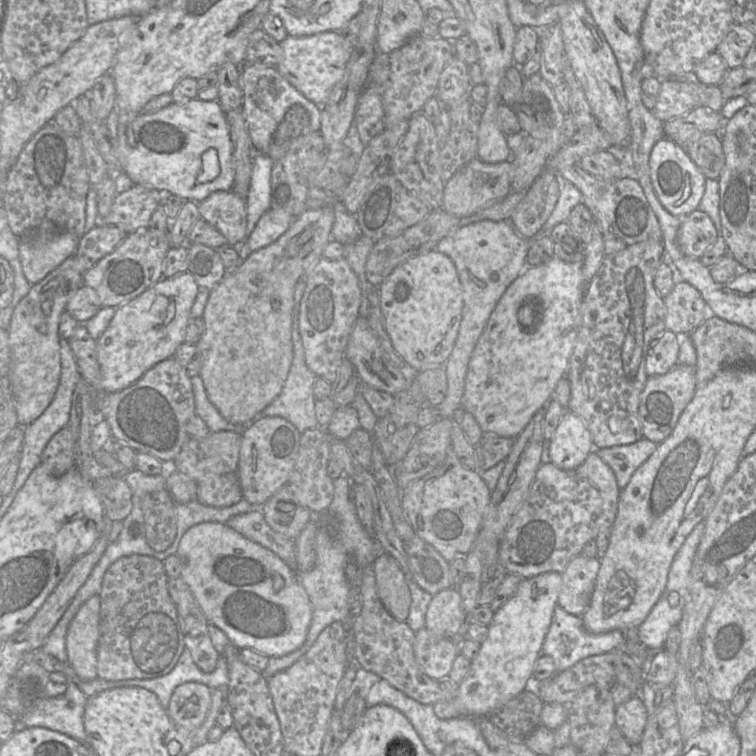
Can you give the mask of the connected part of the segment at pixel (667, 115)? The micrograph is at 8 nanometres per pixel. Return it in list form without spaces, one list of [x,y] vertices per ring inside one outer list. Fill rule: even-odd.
[[[661,80],[661,88],[653,115],[662,122],[680,117],[699,105],[698,97],[690,82],[678,80]]]

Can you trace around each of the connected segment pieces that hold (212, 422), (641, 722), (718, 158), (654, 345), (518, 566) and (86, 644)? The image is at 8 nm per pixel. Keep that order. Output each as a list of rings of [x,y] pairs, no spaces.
[[[200,375],[191,377],[194,393],[195,412],[203,419],[211,432],[233,431],[242,435],[248,424],[234,424],[226,420],[207,396],[203,380]]]
[[[633,696],[616,707],[615,726],[620,729],[626,740],[637,747],[641,741],[648,714],[640,696]]]
[[[704,133],[685,150],[706,178],[718,180],[725,164],[720,133]]]
[[[667,329],[653,339],[645,362],[648,377],[666,374],[675,367],[678,364],[679,347],[678,336]]]
[[[592,451],[584,463],[573,470],[562,470],[557,468],[552,463],[541,464],[538,468],[535,478],[531,484],[528,496],[523,504],[518,508],[510,521],[504,536],[500,542],[499,558],[505,566],[508,573],[517,574],[522,579],[532,578],[545,572],[558,572],[562,574],[567,568],[570,561],[577,555],[582,553],[584,546],[592,539],[596,539],[601,530],[606,530],[612,527],[618,509],[618,501],[620,497],[620,488],[617,485],[616,477],[613,470],[602,460],[602,458],[594,451]]]
[[[100,596],[89,598],[72,619],[66,634],[68,664],[81,681],[97,678]]]

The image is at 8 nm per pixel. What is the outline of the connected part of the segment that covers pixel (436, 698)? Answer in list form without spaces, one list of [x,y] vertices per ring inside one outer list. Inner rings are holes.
[[[373,566],[363,569],[362,610],[353,619],[354,661],[357,666],[377,674],[408,697],[426,705],[451,701],[457,695],[457,686],[450,678],[433,679],[419,667],[414,654],[415,632],[405,621],[394,618],[384,607],[378,595]]]

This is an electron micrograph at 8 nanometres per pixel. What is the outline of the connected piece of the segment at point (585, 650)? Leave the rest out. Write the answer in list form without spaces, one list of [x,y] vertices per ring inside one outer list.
[[[559,604],[554,609],[551,625],[544,639],[541,654],[551,656],[554,660],[556,673],[562,672],[578,661],[593,655],[599,655],[621,649],[626,636],[620,630],[613,630],[601,634],[588,632],[581,616],[565,611]]]

